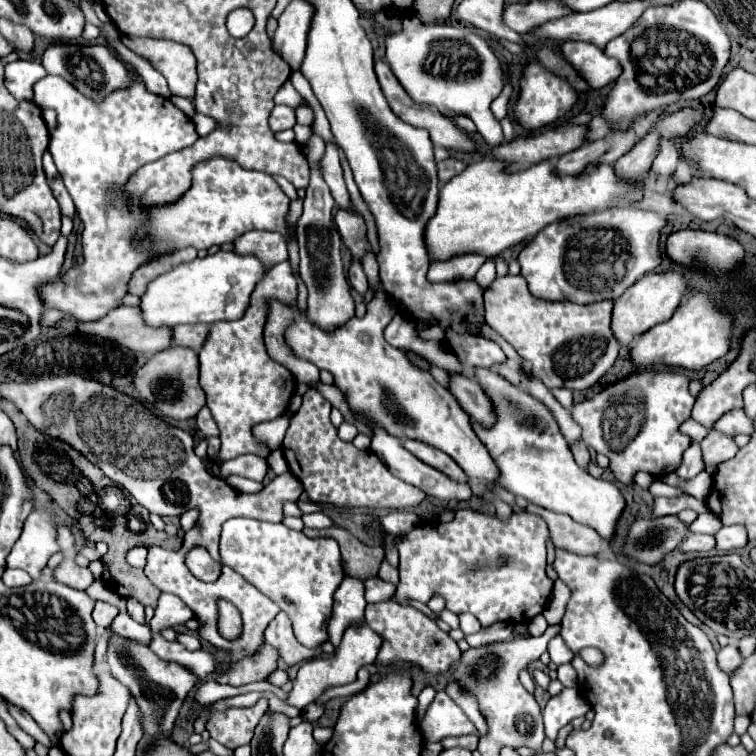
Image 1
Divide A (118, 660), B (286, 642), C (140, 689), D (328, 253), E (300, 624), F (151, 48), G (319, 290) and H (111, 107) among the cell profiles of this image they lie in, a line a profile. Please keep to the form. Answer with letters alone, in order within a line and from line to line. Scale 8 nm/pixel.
A C
B
D G
E
F
H

